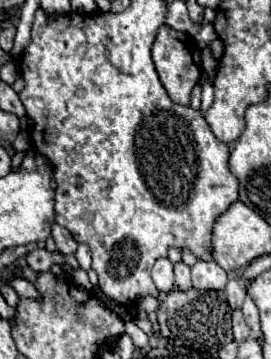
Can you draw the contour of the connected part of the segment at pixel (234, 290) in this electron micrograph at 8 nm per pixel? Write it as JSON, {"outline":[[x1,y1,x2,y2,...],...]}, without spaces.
{"outline":[[229,279,227,287,225,287,225,295,227,295,227,301,233,309,241,307,243,305,243,299,245,299,245,287,241,285,239,279]]}

